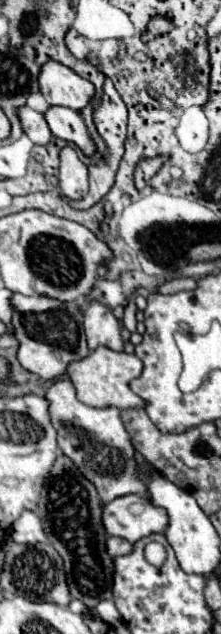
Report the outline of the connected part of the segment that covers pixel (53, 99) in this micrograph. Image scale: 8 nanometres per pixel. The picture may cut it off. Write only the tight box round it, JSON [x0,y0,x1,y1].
[38,62,94,110]

